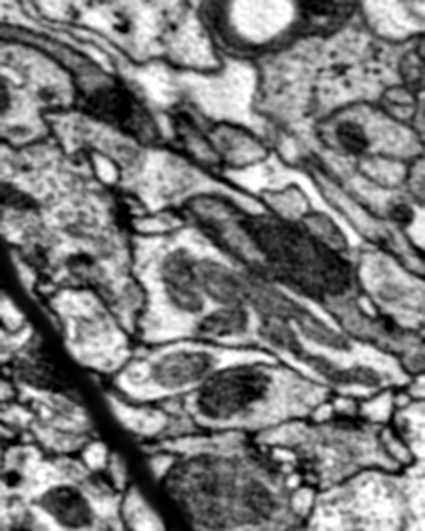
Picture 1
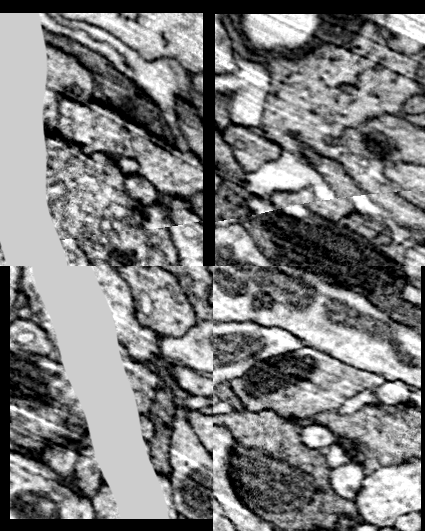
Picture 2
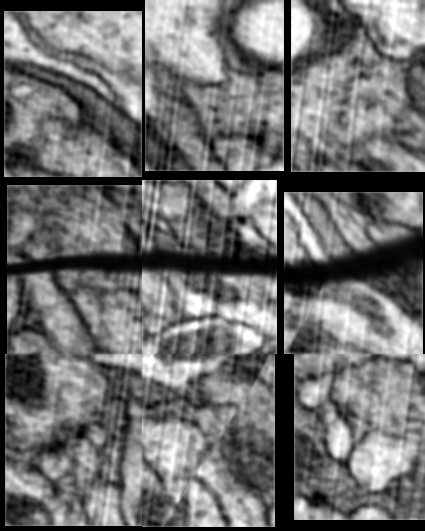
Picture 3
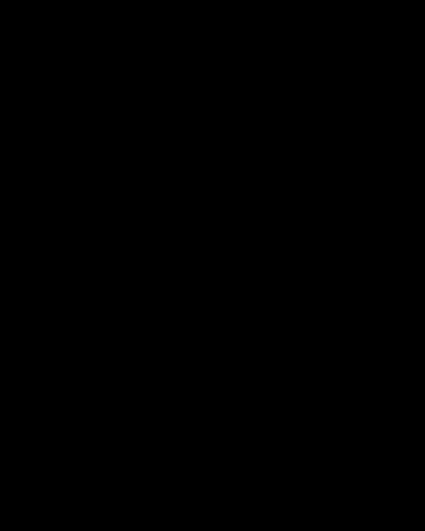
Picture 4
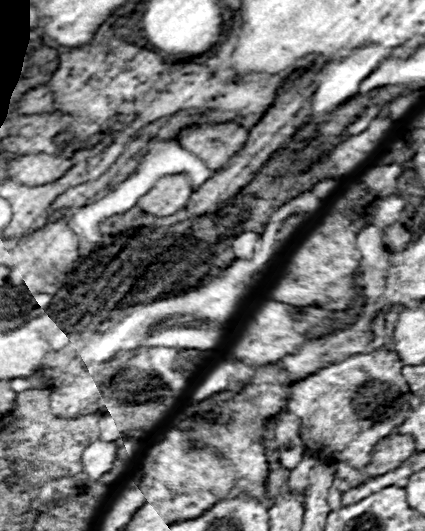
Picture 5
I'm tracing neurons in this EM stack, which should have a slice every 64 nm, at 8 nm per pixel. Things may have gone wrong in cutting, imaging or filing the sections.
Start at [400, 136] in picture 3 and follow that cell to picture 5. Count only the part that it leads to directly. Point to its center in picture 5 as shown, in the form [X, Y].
[36, 100]

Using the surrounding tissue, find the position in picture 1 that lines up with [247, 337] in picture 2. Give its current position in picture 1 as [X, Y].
[215, 351]

